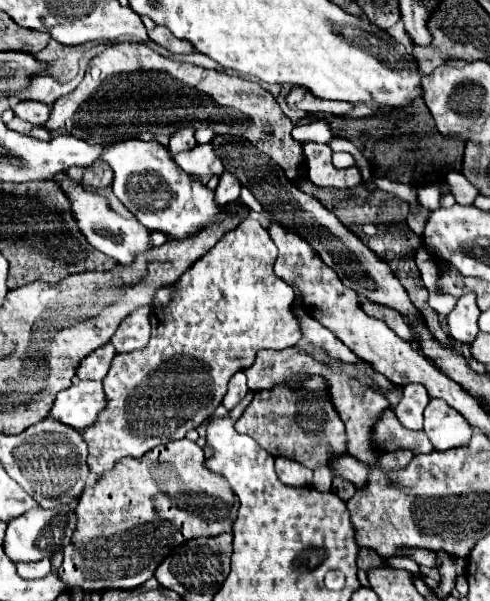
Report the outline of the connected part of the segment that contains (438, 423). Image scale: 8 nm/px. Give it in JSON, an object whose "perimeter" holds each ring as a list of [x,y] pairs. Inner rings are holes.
{"perimeter":[[[430,399],[424,411],[424,433],[436,451],[444,451],[468,443],[472,427],[442,399]]]}

